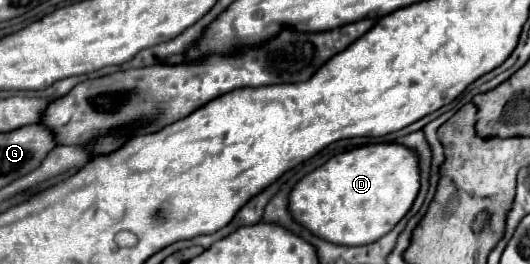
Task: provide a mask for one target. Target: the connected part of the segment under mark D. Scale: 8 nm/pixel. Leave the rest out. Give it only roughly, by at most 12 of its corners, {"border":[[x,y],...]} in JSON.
{"border":[[346,151],[290,193],[330,243],[372,243],[412,207],[418,153]]}

